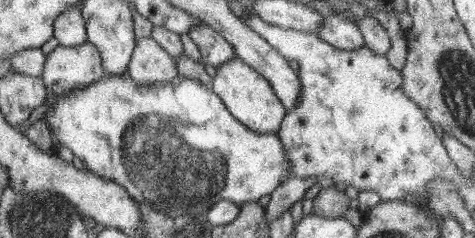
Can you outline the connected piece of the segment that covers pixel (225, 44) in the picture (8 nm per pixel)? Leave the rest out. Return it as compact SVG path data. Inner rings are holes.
M206 23L194 25L189 35L200 49L203 64L217 68L236 58L235 48L216 29Z

